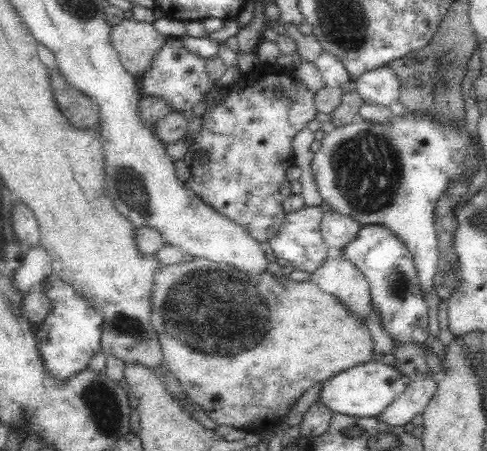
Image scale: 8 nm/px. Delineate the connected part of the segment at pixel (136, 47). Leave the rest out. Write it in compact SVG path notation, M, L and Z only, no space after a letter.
M124 19L112 26L111 45L128 73L140 75L151 69L157 54L171 37L161 35L144 21Z

